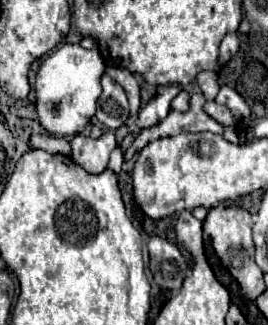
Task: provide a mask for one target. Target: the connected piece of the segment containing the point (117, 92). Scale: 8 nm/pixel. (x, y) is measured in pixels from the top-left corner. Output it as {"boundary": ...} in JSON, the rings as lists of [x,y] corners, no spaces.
{"boundary":[[[108,74],[102,76],[102,96],[98,98],[98,110],[96,118],[110,130],[118,130],[126,126],[130,108],[128,108],[128,98],[124,88],[112,80]]]}

